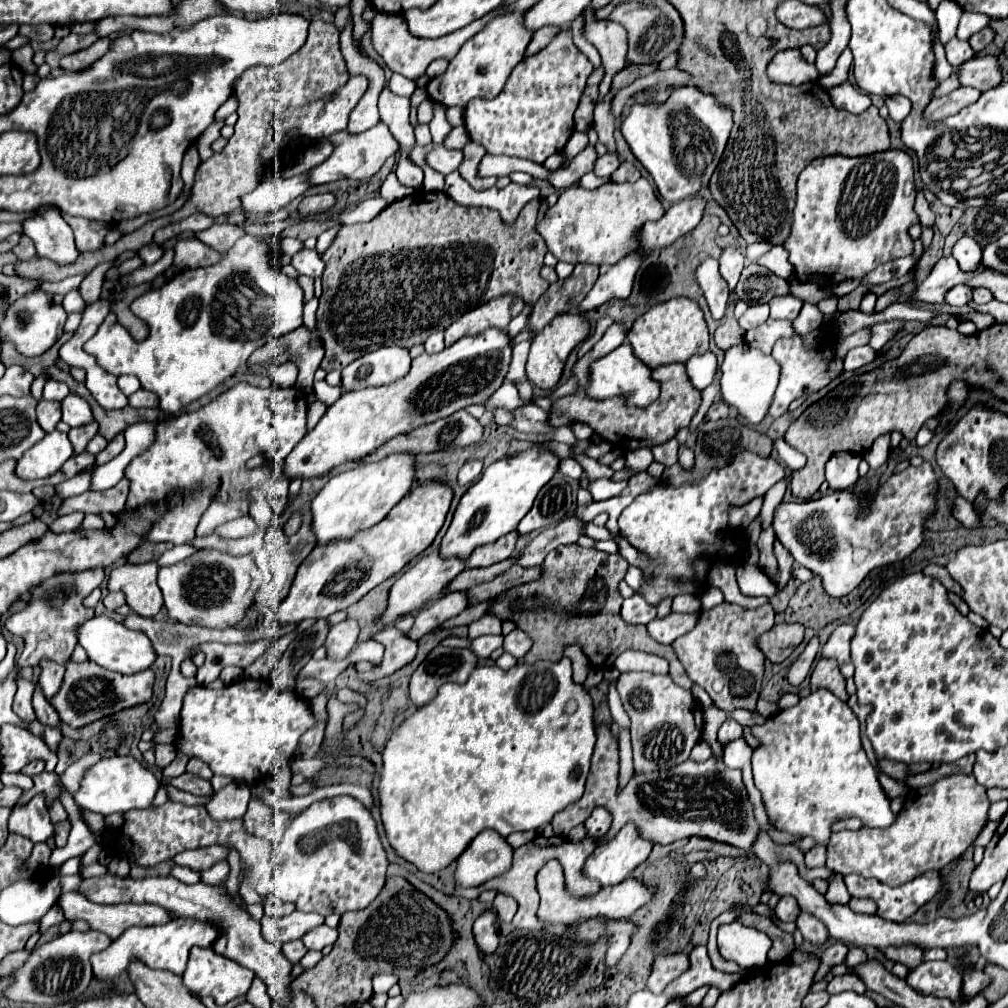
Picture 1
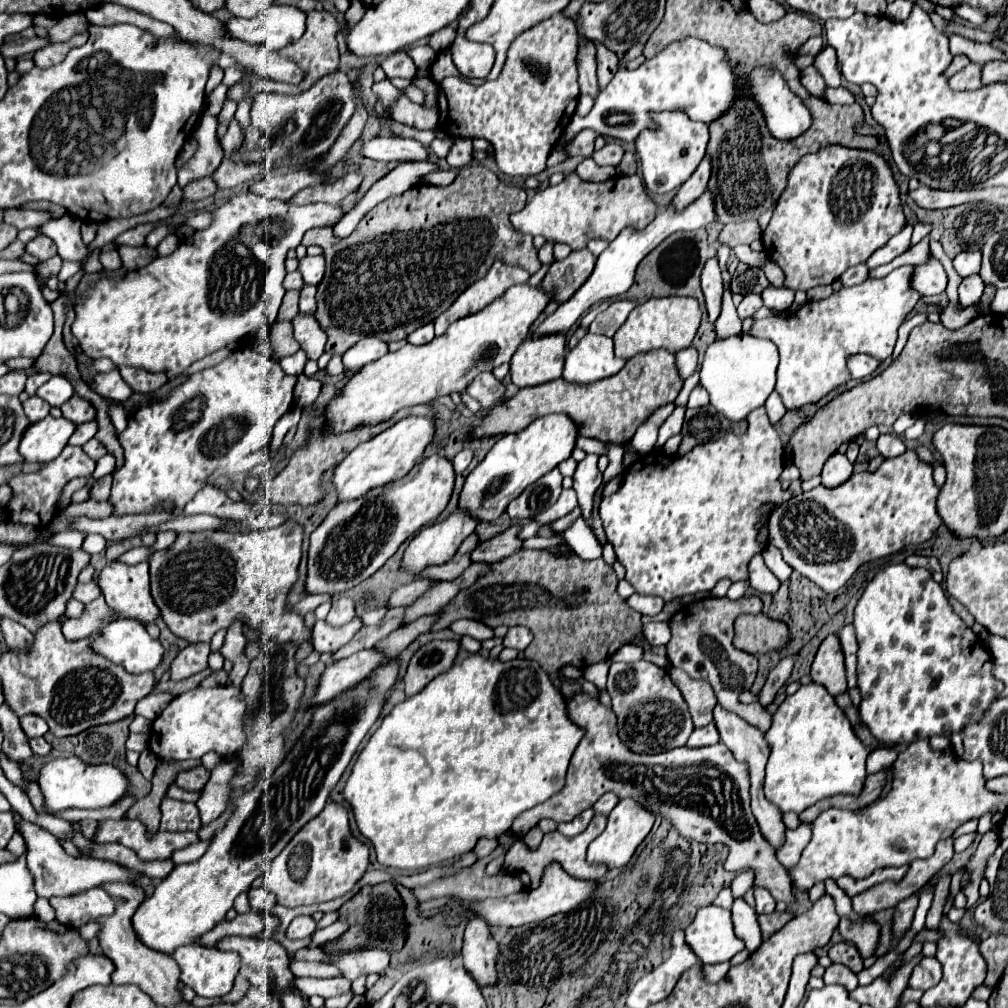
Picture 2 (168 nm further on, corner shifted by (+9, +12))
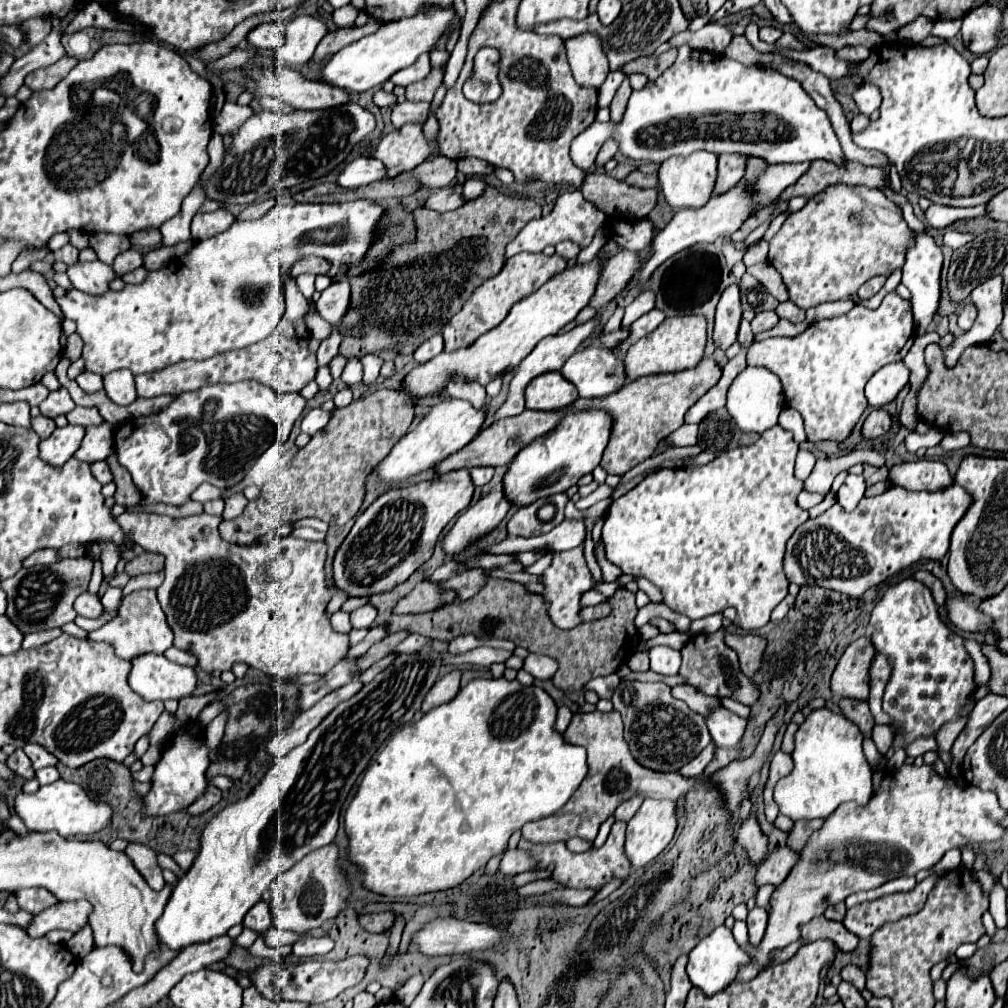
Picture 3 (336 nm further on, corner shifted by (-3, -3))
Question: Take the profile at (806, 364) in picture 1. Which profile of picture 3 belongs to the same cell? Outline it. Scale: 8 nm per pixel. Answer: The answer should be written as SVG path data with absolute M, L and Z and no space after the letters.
M888 293L876 311L854 305L840 317L812 323L798 337L772 337L752 343L748 365L768 367L782 383L784 403L796 409L806 425L810 443L836 441L850 437L864 409L866 381L884 365L902 361L914 343L914 319L910 303L898 293Z

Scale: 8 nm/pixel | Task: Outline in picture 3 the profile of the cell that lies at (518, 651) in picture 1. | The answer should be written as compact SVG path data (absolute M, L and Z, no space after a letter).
M530 653L528 659L524 661L524 669L526 669L534 679L538 679L538 681L548 681L548 679L552 679L554 671L558 669L558 663L556 663L552 657Z

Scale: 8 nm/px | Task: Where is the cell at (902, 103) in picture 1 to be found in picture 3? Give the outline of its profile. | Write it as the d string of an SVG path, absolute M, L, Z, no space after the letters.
M858 85L852 91L852 99L864 115L872 115L880 107L880 101L882 101L880 89L874 85Z

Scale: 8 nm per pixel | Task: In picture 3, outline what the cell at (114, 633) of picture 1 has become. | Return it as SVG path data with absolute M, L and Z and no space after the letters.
M140 655L132 661L130 687L144 701L180 701L196 689L196 673L192 667L168 661L164 655Z

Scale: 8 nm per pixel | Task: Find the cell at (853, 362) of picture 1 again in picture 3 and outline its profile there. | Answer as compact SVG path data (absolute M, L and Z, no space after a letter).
M902 361L890 363L874 373L866 385L866 399L868 405L874 409L882 409L884 405L892 403L898 393L908 385L910 371Z

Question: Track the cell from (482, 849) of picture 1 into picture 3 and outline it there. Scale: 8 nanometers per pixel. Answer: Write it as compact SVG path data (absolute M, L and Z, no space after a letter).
M508 849L500 863L500 871L510 877L532 871L534 867L536 867L536 861L532 859L532 855L528 851L520 851L520 849Z

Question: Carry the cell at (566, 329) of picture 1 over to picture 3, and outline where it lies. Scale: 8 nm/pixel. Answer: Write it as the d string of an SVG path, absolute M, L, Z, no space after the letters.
M544 373L526 387L526 407L532 411L560 411L578 399L576 387L560 373Z

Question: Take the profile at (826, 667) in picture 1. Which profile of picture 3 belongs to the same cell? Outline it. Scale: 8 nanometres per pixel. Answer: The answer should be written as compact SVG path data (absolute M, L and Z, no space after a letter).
M860 637L842 655L832 675L834 699L868 699L868 663L876 653L870 637Z

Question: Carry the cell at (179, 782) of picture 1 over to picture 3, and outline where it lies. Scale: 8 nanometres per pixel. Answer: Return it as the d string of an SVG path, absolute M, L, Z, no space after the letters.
M208 785L206 793L204 793L196 803L192 803L186 811L188 811L190 815L200 815L200 813L208 811L210 807L214 807L220 799L222 799L222 791L220 791L218 787L214 787L214 785Z

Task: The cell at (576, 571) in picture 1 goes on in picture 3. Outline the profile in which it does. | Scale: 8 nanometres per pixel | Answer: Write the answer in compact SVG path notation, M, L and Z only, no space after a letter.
M488 579L486 585L468 601L444 605L436 611L418 613L418 615L388 615L384 619L384 627L388 633L408 631L418 633L430 639L450 643L454 637L474 633L480 639L498 637L510 639L518 647L528 649L530 653L540 653L556 659L560 669L552 677L552 683L562 691L582 691L582 687L596 675L610 675L622 663L636 653L640 635L634 627L634 617L638 613L634 605L634 593L622 589L610 599L612 615L606 619L582 623L570 631L558 629L546 615L546 607L540 595L528 593L524 585L506 581L506 579Z

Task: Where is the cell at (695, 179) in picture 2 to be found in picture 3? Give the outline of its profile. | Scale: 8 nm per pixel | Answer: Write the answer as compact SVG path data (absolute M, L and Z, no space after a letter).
M720 155L718 157L718 179L716 179L716 189L714 193L720 195L728 189L732 189L746 171L748 159L742 155Z

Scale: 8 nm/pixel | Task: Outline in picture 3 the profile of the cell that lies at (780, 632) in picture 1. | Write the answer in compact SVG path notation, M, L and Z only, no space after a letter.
M726 633L724 643L728 643L728 647L732 647L738 653L740 671L744 671L744 675L752 677L760 669L766 639L762 639L758 635L750 635L750 633L748 635Z

